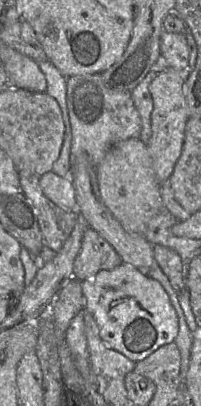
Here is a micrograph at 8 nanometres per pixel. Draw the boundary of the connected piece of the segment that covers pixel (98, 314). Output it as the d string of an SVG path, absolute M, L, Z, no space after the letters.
M126 263L113 269L101 270L93 278L82 282L84 309L90 312L99 329L99 336L110 349L137 363L161 346L174 342L178 334L178 318L161 284L144 272Z

